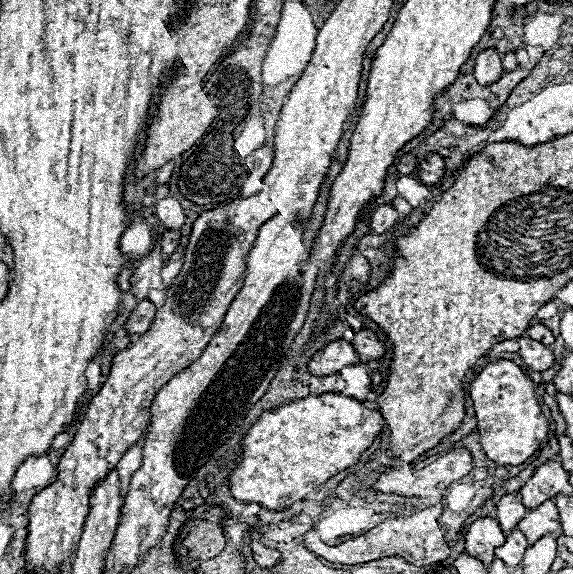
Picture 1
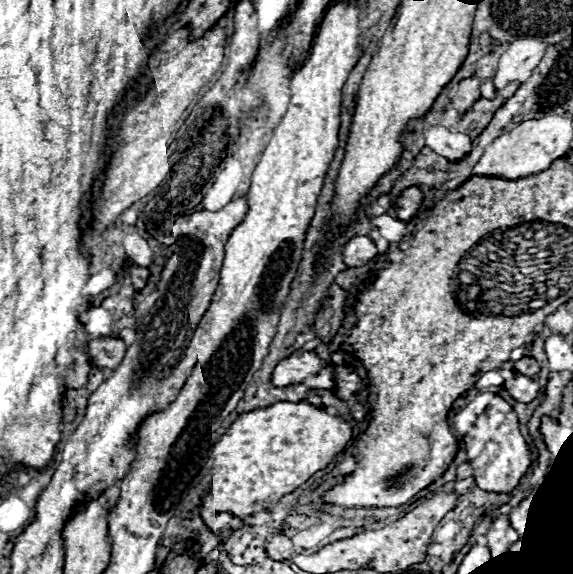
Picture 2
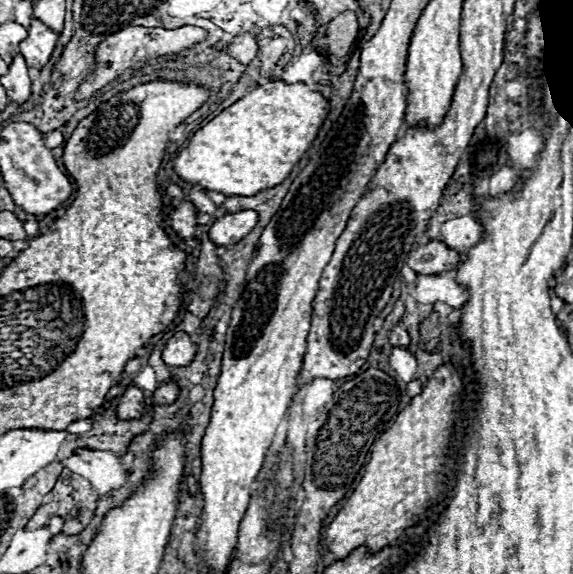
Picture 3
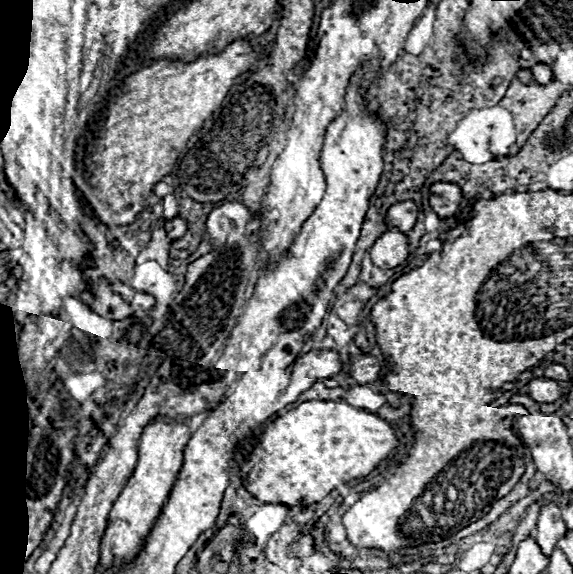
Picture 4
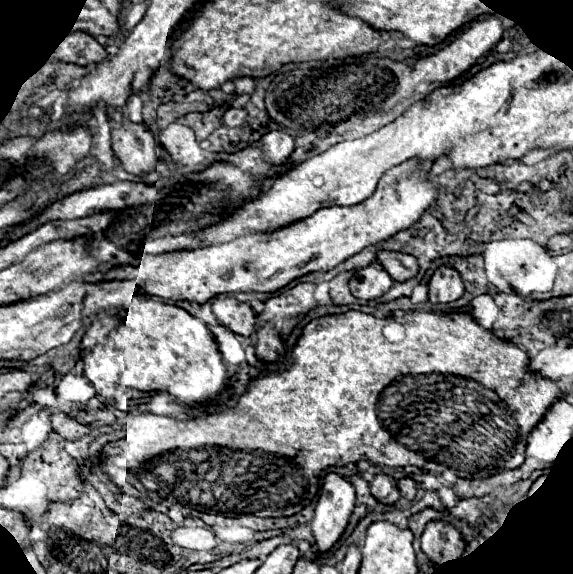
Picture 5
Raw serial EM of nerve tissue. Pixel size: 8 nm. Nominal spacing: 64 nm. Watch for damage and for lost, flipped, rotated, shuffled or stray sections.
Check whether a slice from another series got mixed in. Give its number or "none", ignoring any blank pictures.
none

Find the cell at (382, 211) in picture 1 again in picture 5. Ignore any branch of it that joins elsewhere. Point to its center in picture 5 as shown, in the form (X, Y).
(371, 283)

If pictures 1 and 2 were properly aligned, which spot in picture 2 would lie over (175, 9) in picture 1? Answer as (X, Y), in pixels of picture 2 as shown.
(154, 54)

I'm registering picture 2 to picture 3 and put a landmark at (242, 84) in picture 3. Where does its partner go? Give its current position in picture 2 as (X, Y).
(270, 512)

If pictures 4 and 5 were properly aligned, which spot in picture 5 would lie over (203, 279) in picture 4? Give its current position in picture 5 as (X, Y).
(219, 179)

